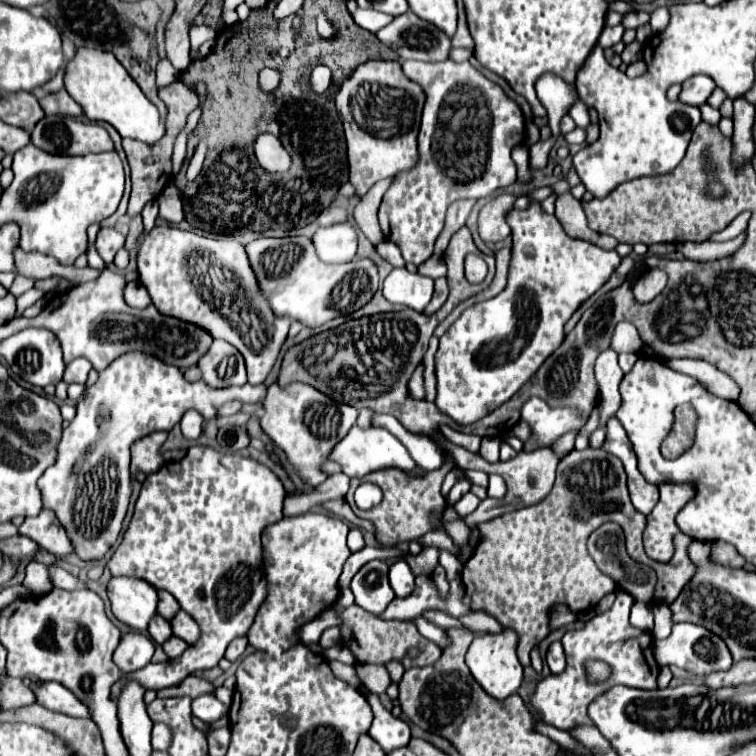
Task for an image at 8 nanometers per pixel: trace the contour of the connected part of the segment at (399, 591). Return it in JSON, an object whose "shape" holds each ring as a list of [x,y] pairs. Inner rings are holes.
{"shape":[[[393,563],[389,567],[389,583],[397,597],[407,597],[415,589],[415,575],[407,563]]]}

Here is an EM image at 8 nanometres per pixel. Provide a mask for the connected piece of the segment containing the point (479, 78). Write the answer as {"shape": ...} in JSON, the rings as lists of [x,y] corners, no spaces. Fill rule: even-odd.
{"shape":[[[445,59],[443,63],[403,61],[403,73],[405,73],[411,81],[419,83],[419,85],[423,87],[425,95],[427,95],[425,107],[423,107],[421,131],[419,131],[419,165],[417,165],[415,169],[407,171],[407,173],[399,173],[399,175],[397,175],[395,183],[389,187],[389,191],[385,193],[385,197],[383,197],[383,201],[381,201],[381,207],[379,207],[379,223],[381,223],[381,231],[383,231],[385,239],[387,239],[387,241],[393,241],[393,243],[401,249],[403,259],[405,259],[407,263],[421,265],[421,263],[425,263],[425,261],[433,255],[435,239],[439,237],[439,233],[441,233],[441,229],[443,229],[443,225],[445,225],[445,211],[447,211],[447,207],[449,207],[453,201],[457,201],[457,199],[475,199],[476,202],[476,200],[481,199],[481,197],[493,195],[497,189],[507,187],[507,185],[511,185],[511,183],[515,181],[515,163],[513,163],[513,159],[511,159],[511,150],[515,147],[515,133],[519,135],[517,145],[519,145],[519,143],[525,143],[525,119],[523,119],[523,113],[521,113],[519,105],[517,105],[515,101],[511,101],[511,99],[501,91],[501,87],[499,87],[497,83],[485,79],[485,75],[483,75],[481,71],[475,71],[475,67],[469,65],[469,63],[455,63],[453,59]],[[477,167],[485,167],[484,172],[477,173]]]}

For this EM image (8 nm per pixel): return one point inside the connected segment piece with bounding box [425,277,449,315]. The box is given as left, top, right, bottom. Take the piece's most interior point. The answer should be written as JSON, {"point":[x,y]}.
{"point":[441,290]}

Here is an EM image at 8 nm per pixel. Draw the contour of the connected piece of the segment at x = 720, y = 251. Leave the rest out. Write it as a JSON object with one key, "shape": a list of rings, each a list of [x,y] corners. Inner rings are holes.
{"shape":[[[741,233],[737,239],[733,241],[725,241],[725,243],[681,243],[679,251],[687,257],[687,259],[695,259],[695,261],[715,261],[719,257],[731,255],[745,239],[745,233]]]}

